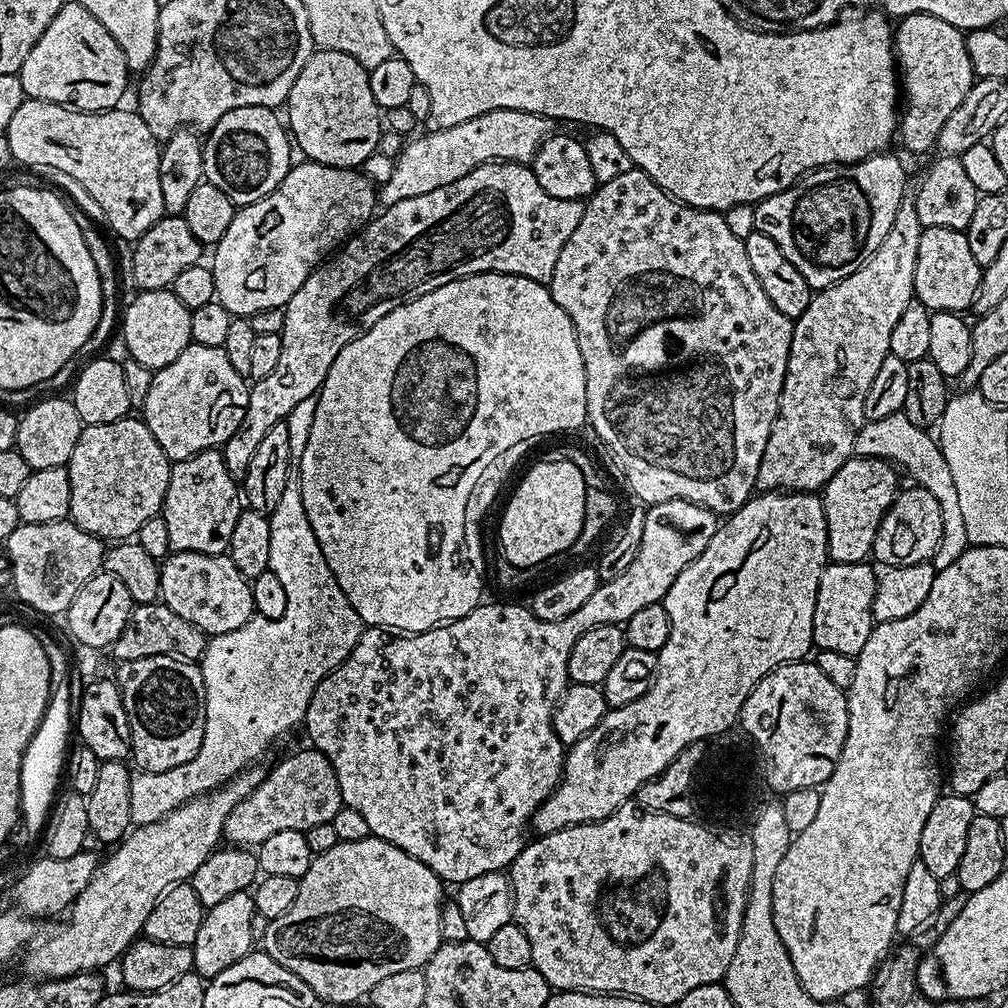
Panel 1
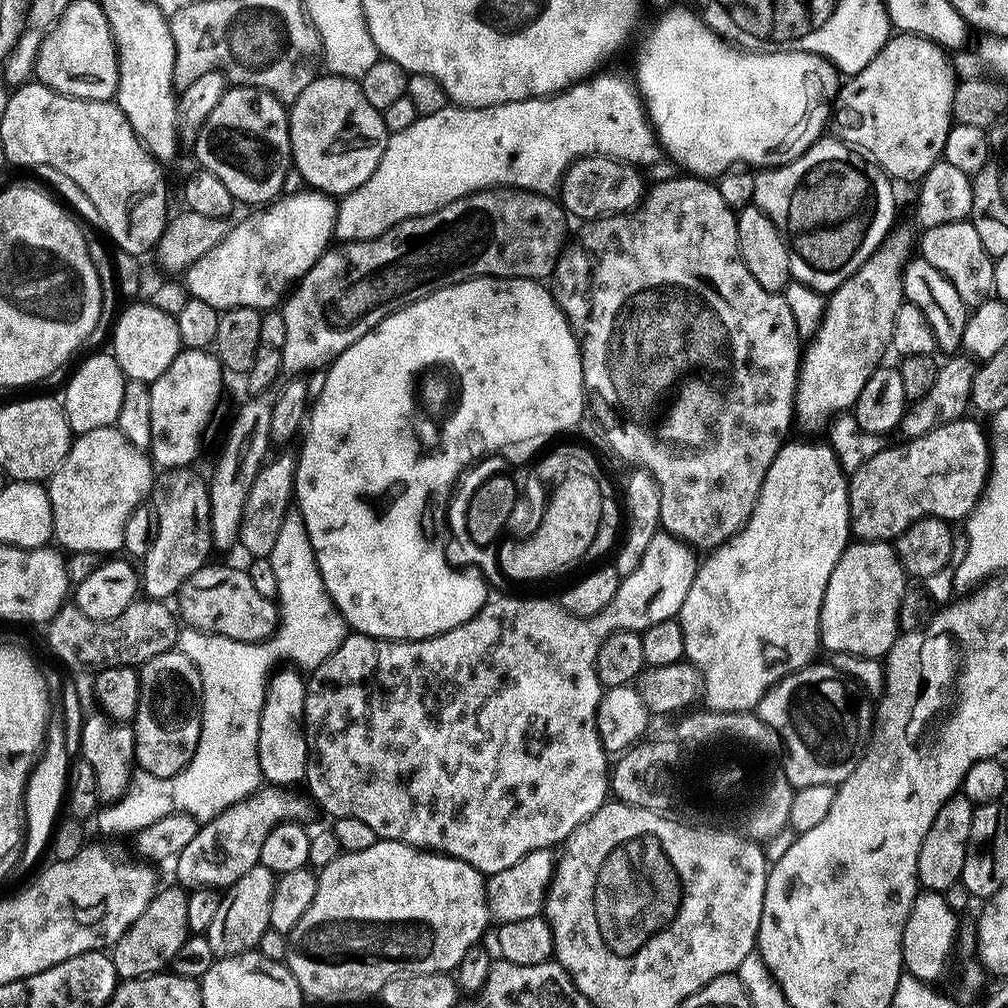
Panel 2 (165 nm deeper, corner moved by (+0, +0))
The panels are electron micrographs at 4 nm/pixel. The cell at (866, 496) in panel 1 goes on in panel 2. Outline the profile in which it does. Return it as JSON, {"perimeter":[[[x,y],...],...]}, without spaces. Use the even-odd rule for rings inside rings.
{"perimeter":[[[961,418],[946,422],[921,436],[913,436],[908,444],[886,446],[874,458],[870,458],[848,478],[850,498],[850,518],[852,536],[861,540],[895,541],[914,522],[927,516],[937,516],[939,520],[963,522],[974,510],[978,498],[988,481],[988,468],[992,465],[990,436],[976,420]]]}

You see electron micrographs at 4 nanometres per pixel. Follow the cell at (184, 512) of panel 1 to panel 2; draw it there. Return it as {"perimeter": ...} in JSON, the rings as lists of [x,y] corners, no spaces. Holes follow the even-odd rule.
{"perimeter":[[[191,467],[169,468],[161,471],[152,485],[150,503],[158,514],[158,534],[150,550],[146,550],[146,554],[142,557],[142,571],[140,572],[142,592],[147,599],[167,601],[168,596],[175,597],[180,587],[186,582],[186,578],[190,578],[190,574],[194,574],[194,570],[198,570],[203,564],[209,563],[211,556],[208,555],[213,555],[208,486],[205,477],[202,478],[192,471]]]}

